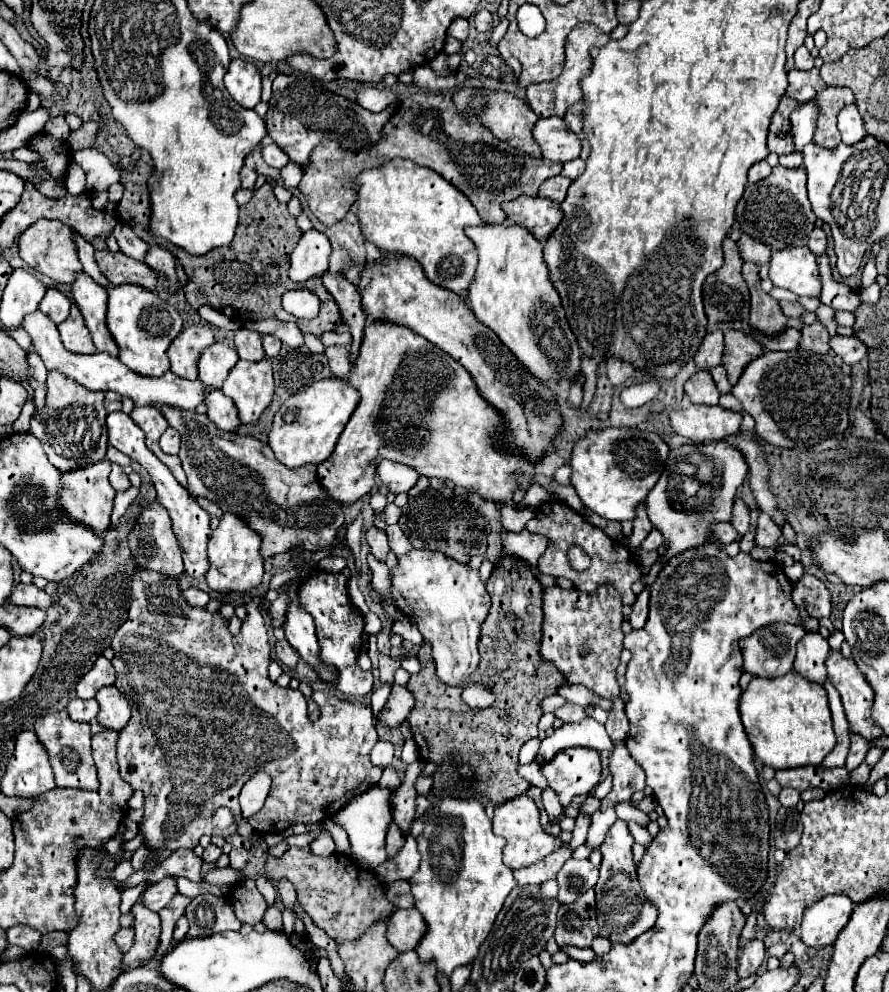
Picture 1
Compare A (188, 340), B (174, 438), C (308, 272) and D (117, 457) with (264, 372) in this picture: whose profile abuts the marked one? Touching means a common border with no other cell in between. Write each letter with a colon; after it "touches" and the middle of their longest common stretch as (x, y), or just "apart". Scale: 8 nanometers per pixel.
A: apart
B: apart
C: apart
D: apart

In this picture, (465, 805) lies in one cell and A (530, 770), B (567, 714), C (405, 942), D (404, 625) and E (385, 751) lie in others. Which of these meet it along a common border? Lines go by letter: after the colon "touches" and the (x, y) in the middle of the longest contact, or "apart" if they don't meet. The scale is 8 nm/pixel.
A: apart
B: apart
C: touches (424, 922)
D: apart
E: apart

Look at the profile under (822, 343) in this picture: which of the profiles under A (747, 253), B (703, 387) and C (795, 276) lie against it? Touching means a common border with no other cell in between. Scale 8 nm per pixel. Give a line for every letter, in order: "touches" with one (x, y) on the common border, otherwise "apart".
A: apart
B: apart
C: apart

